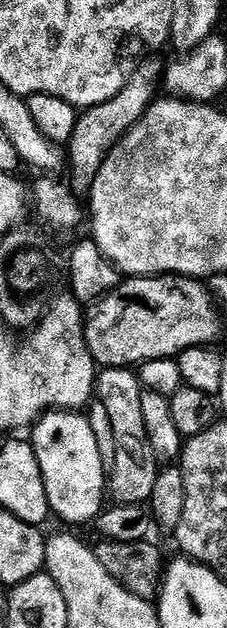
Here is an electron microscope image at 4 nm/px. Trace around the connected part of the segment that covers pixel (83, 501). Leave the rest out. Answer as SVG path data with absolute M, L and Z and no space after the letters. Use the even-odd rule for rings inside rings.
M49 411L31 426L31 433L30 444L38 459L49 510L68 525L95 522L105 508L106 466L87 416L76 411Z

